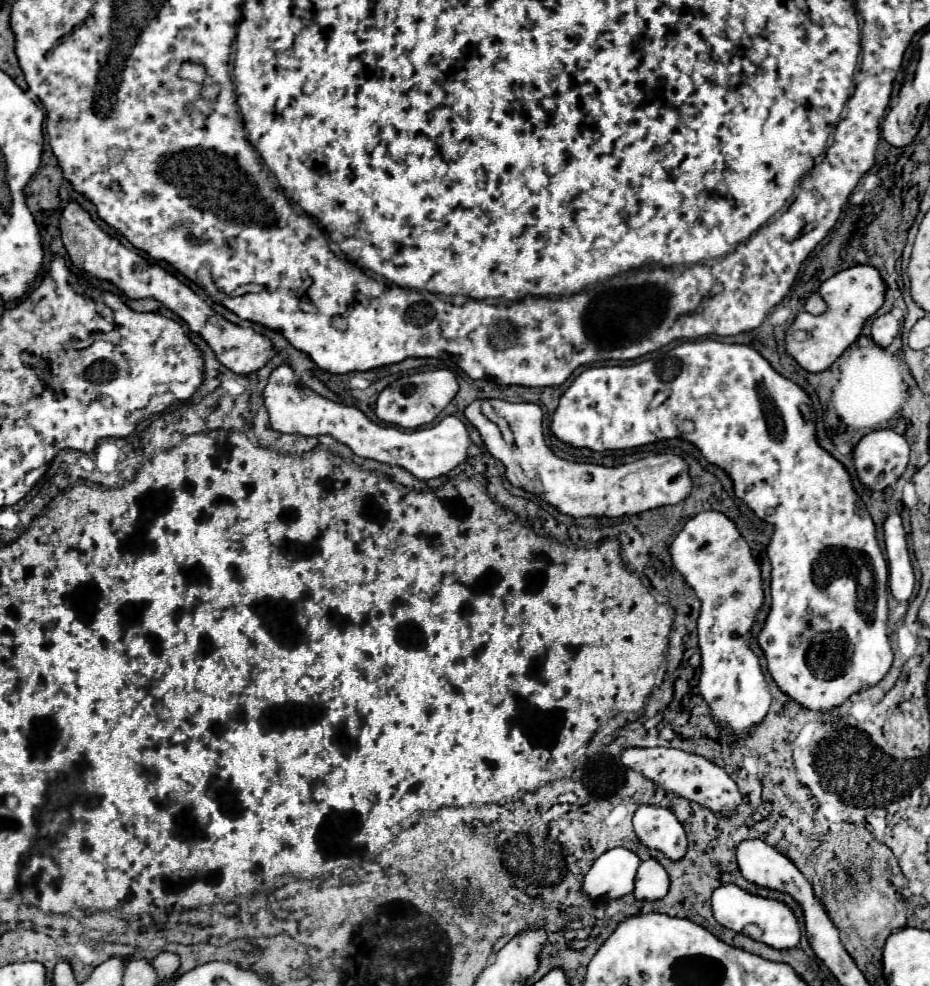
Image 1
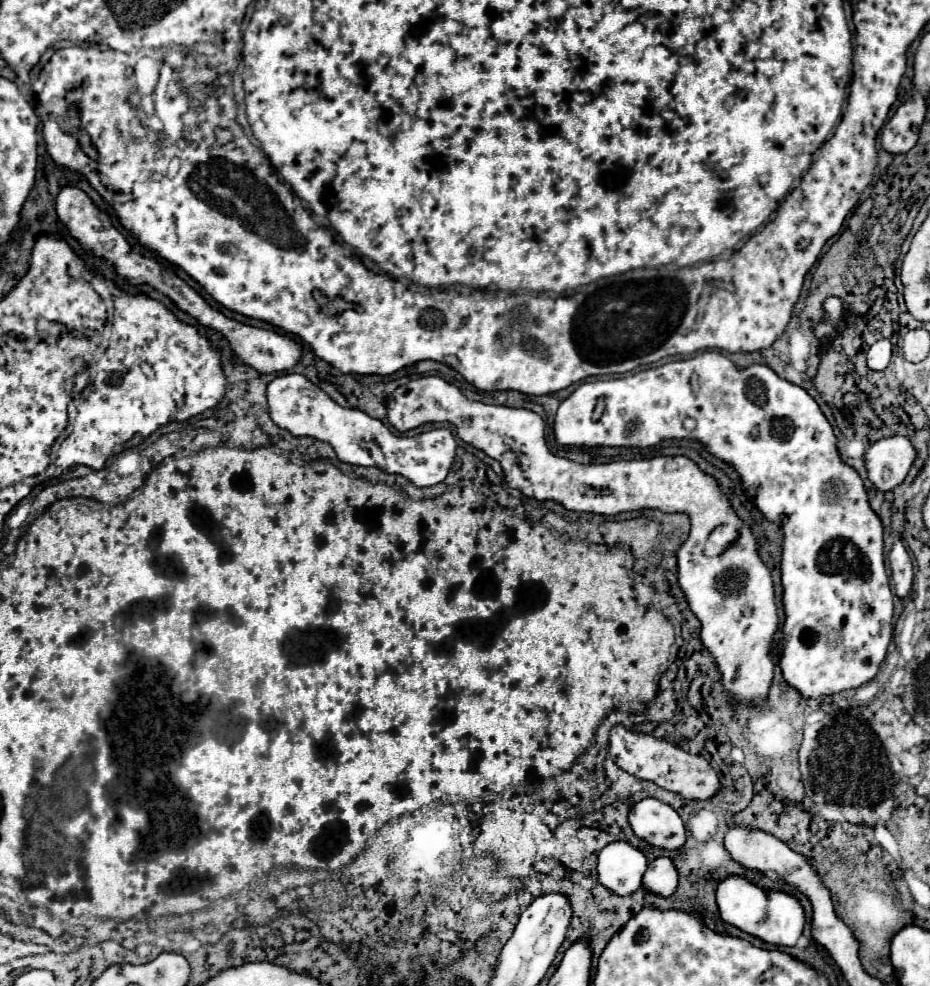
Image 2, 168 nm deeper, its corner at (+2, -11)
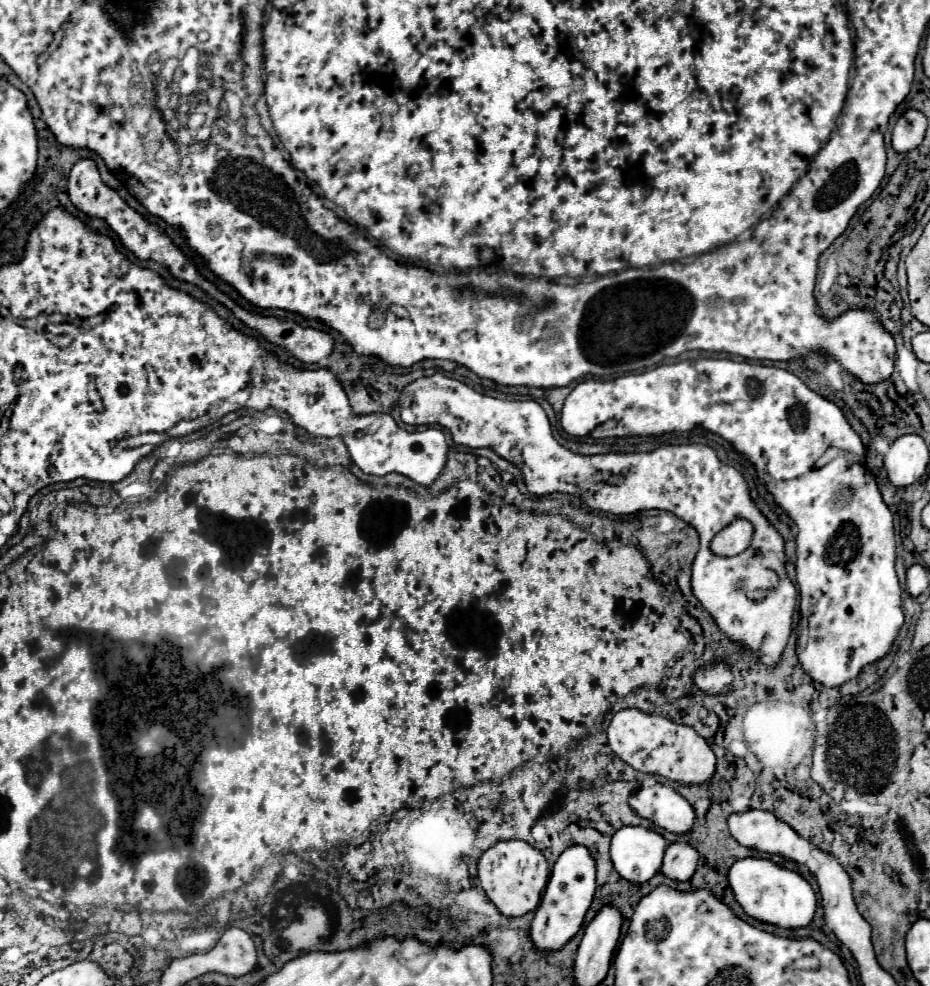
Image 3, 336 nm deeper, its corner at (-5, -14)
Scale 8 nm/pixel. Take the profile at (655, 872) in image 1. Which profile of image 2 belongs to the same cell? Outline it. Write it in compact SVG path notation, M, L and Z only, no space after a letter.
M667 856L655 858L643 876L643 886L657 896L671 896L677 888L677 882L679 882L677 868L673 860Z

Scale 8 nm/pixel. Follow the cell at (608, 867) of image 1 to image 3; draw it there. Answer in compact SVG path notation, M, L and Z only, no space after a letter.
M622 827L614 833L610 857L616 873L630 883L646 883L662 865L668 843L644 827Z

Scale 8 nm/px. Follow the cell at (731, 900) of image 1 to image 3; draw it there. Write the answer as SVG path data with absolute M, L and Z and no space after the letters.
M740 859L732 865L728 873L728 883L734 893L736 903L744 909L744 913L760 923L776 925L782 929L802 929L812 923L816 911L816 895L810 883L788 869L774 865L768 859Z

